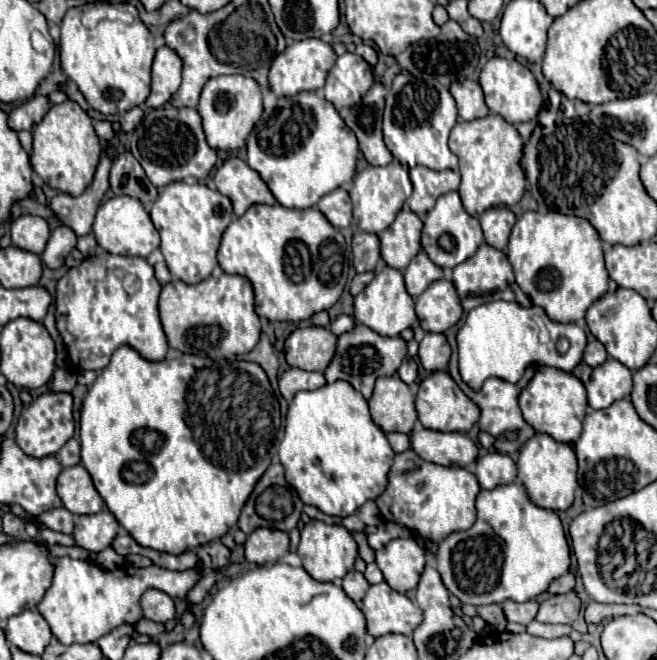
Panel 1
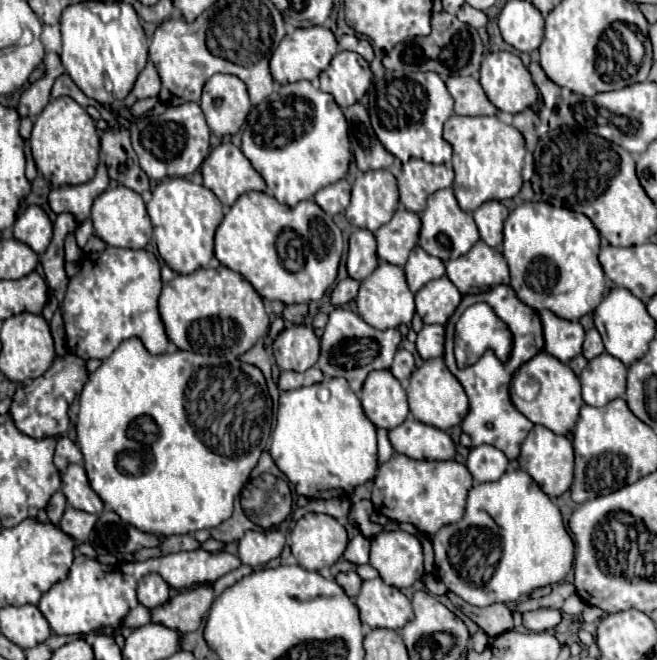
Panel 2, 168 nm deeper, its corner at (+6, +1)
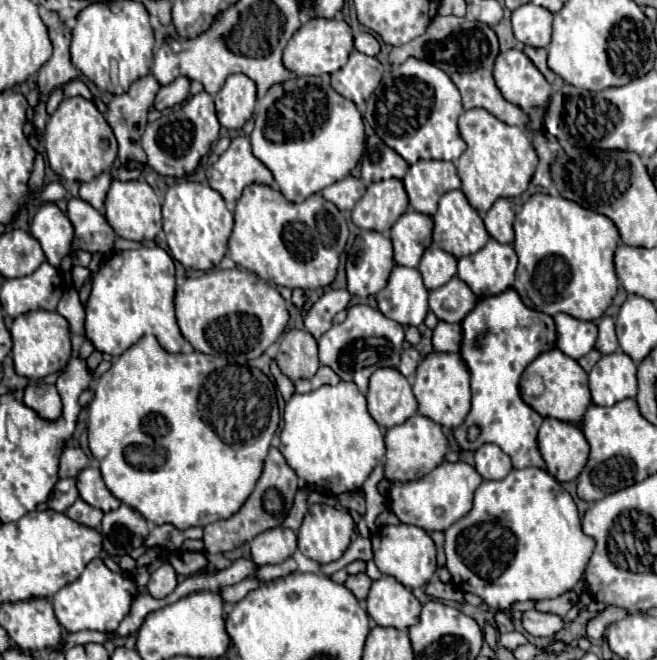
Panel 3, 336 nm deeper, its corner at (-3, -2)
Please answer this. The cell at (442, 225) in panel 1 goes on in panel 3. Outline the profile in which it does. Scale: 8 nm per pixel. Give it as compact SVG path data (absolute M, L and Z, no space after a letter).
M455 189L455 191L451 191L451 193L445 193L445 195L441 197L439 209L437 209L433 221L435 221L433 243L435 243L439 249L451 253L451 255L457 257L457 259L459 259L459 257L467 257L467 255L471 255L471 253L477 253L477 251L489 241L489 233L487 233L487 229L485 229L485 225L483 225L483 219L481 219L479 213L469 205L467 197L465 197L463 191L459 191L459 189Z

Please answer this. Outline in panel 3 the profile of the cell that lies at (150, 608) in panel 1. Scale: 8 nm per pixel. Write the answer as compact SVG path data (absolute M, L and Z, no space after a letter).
M165 561L157 571L151 573L151 579L149 579L149 583L147 583L149 593L151 593L155 599L167 597L175 587L177 587L177 573L175 573L175 569L173 569L167 561Z

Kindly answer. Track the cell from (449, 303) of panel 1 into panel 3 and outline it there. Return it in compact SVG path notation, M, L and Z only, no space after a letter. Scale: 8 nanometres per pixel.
M453 277L443 287L429 291L429 309L447 323L461 323L475 303L475 293L459 277Z

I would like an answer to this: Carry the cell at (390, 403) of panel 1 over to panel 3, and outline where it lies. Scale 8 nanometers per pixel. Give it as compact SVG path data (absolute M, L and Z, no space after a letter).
M377 369L369 379L367 391L369 415L381 427L395 427L417 411L417 399L409 381L397 369Z

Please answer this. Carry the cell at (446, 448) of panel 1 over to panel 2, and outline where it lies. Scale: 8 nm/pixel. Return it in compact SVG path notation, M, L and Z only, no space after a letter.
M414 418L402 422L402 426L390 430L390 442L396 452L414 460L454 460L454 440L434 426L426 426Z

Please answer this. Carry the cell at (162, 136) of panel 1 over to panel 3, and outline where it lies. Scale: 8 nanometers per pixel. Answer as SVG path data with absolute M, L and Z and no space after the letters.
M205 91L197 93L183 107L173 109L171 115L161 115L157 121L151 121L143 133L143 149L147 153L149 165L161 173L171 177L183 177L195 171L201 157L209 153L213 141L219 137L219 121L215 115L213 97Z

